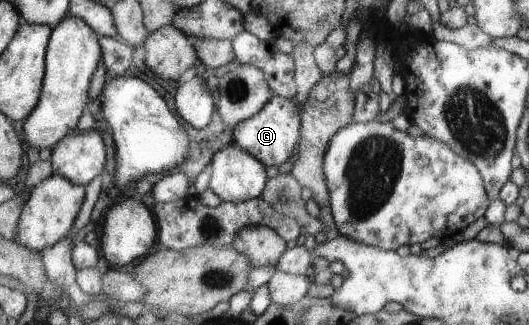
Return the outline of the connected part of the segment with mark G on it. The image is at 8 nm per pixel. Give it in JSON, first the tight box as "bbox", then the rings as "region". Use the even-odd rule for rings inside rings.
{"bbox":[234,95,302,167],"region":[[[274,95],[256,116],[235,126],[234,141],[265,164],[265,167],[281,166],[290,161],[295,155],[295,150],[298,150],[302,134],[301,114],[300,106],[293,99]]]}

